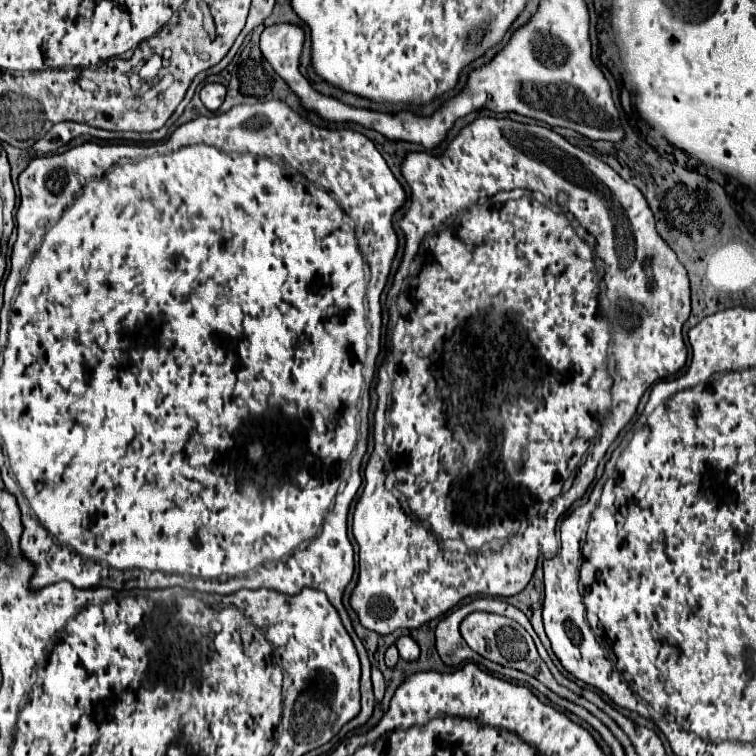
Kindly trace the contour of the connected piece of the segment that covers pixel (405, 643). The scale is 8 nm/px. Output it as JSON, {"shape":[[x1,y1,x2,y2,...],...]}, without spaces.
{"shape":[[402,635,402,637,396,641,396,647,398,647,400,657,402,657,404,661,416,661,418,655,420,655,418,643,416,643,412,637,408,637,408,635]]}

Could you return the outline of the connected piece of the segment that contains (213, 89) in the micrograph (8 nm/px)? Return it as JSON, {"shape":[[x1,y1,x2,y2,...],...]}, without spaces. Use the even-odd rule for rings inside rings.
{"shape":[[208,83,200,89,200,99,210,111,216,111,220,107,220,103,224,101,224,95,226,95,226,87,220,83]]}

